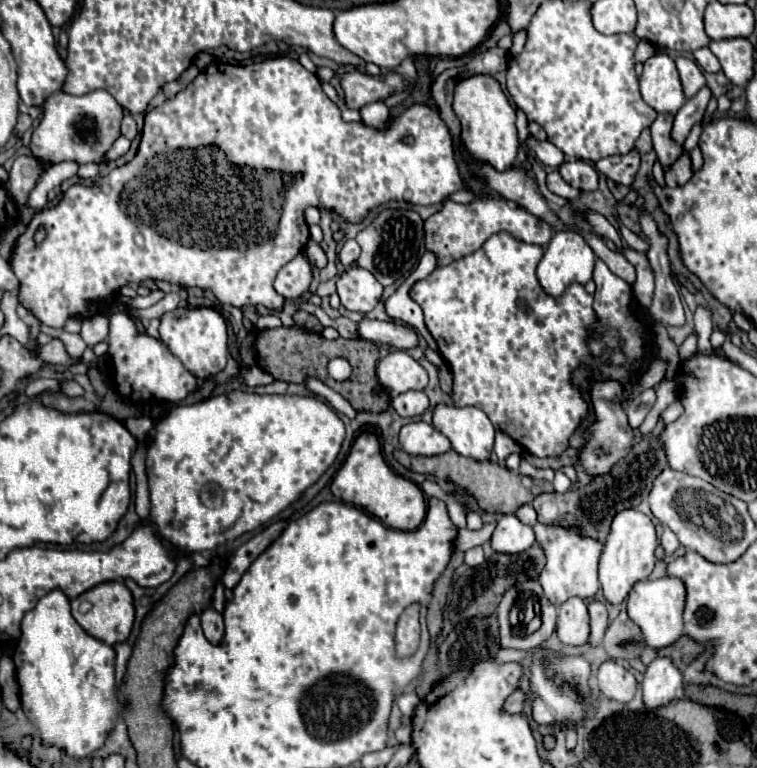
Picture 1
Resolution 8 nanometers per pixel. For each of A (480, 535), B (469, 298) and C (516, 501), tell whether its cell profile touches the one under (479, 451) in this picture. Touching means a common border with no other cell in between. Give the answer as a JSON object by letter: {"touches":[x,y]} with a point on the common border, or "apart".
{"A":"apart","B":{"touches":[482,410]},"C":{"touches":[470,457]}}

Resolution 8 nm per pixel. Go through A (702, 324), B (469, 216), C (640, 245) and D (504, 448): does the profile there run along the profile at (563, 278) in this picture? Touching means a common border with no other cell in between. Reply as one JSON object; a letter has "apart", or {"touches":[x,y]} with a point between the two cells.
{"A":"apart","B":{"touches":[549,241]},"C":"apart","D":"apart"}

